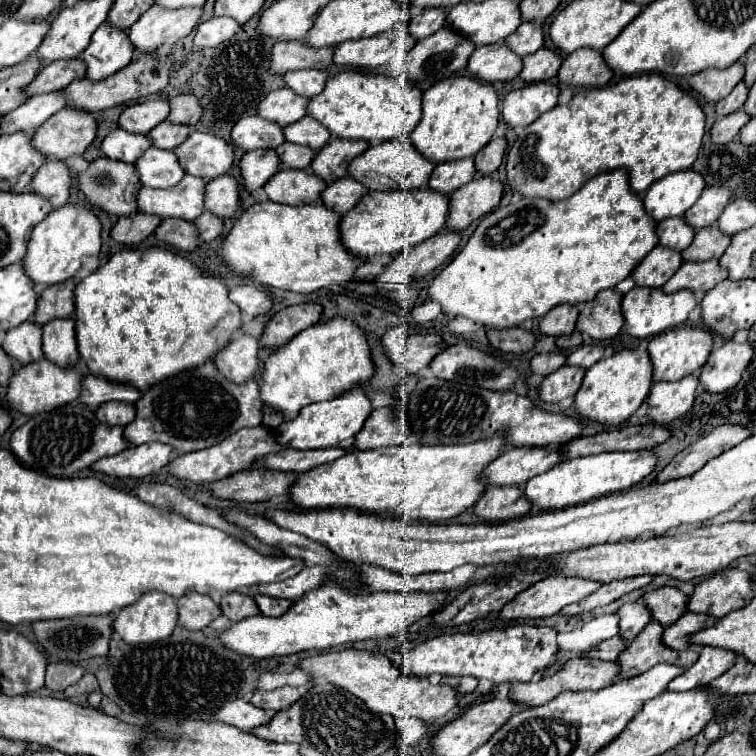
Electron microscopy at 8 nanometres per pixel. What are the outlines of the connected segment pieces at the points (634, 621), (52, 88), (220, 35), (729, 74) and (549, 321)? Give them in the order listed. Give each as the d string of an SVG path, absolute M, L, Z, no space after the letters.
M642 602L624 604L618 610L618 616L620 616L620 636L626 640L634 640L636 634L642 632L644 626L652 620L650 610L646 610L646 606L642 606Z
M58 60L52 62L48 66L44 66L38 76L24 86L24 96L36 96L36 94L48 94L48 92L58 92L64 90L70 82L74 82L74 78L82 78L84 76L84 66L82 62L76 60Z
M210 18L206 22L200 22L196 26L196 34L194 34L194 46L198 48L214 48L222 42L226 42L228 38L232 38L238 30L238 22L234 22L232 18Z
M734 62L734 66L726 70L704 70L702 74L694 74L690 76L688 84L704 100L718 102L732 92L732 88L742 80L742 76L742 62Z
M570 304L556 306L554 310L550 310L550 314L546 314L546 318L540 318L540 332L554 338L570 334L574 330L576 318L578 318L576 306Z

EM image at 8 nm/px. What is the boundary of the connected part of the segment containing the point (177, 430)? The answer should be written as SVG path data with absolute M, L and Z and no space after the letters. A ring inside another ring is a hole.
M206 362L204 366L182 372L160 382L158 386L152 386L136 402L136 418L124 428L124 438L130 446L162 442L172 446L178 454L204 450L216 446L240 428L262 424L258 404L260 396L256 380L234 384L226 380L212 362ZM204 406L208 406L208 412L204 410Z

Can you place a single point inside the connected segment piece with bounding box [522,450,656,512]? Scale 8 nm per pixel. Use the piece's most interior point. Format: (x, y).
(572, 482)

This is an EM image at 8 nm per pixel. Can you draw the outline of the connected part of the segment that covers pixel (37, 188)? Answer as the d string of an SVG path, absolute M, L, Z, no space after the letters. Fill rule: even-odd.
M48 160L34 174L34 178L32 178L30 186L28 186L28 192L40 194L56 210L58 206L66 204L68 188L70 188L68 166L64 162L58 162L58 160Z

